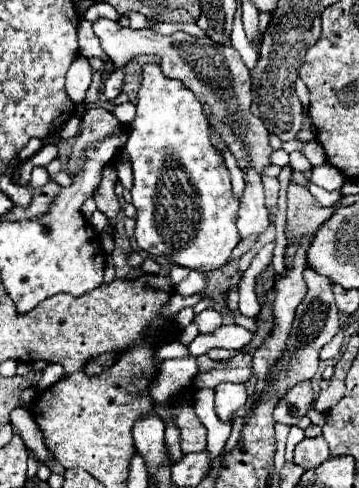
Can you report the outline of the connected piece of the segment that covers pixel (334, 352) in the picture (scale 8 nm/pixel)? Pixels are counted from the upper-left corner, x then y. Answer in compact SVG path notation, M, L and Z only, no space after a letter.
M343 331L337 333L337 337L333 337L333 341L329 345L325 345L319 353L319 357L325 361L325 359L337 359L341 355L341 343L343 343Z

